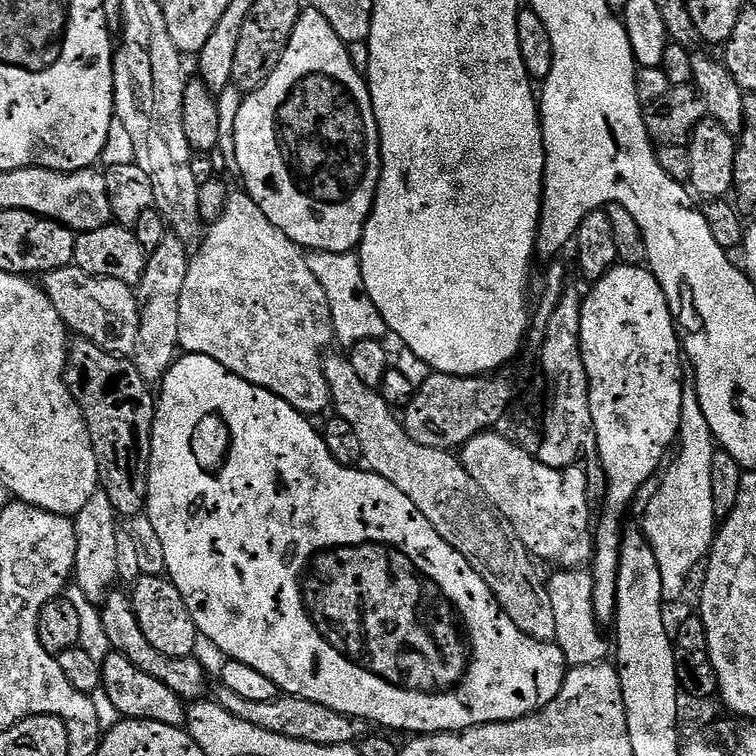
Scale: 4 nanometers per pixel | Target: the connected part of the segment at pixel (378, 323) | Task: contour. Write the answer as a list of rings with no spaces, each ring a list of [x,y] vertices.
[[[309,251],[307,257],[310,274],[318,278],[322,290],[326,290],[326,302],[330,302],[330,318],[335,343],[351,346],[367,340],[383,341],[389,335],[389,330],[378,306],[374,306],[374,302],[370,302],[370,294],[366,294],[366,282],[362,282],[359,255],[355,251],[342,254]]]

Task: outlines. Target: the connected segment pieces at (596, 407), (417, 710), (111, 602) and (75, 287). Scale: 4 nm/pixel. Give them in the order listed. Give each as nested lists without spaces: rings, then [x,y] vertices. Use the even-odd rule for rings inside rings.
[[[617,263],[616,267],[612,268],[608,271],[602,279],[595,281],[591,285],[592,288],[589,292],[586,292],[586,295],[581,299],[580,302],[580,357],[582,358],[582,362],[586,366],[586,374],[588,375],[588,393],[590,394],[590,414],[594,418],[594,430],[596,431],[596,454],[600,461],[600,466],[604,470],[604,480],[606,481],[606,485],[608,484],[608,509],[605,510],[604,513],[601,514],[600,520],[598,516],[598,523],[595,525],[594,528],[594,547],[592,549],[592,559],[590,561],[590,571],[592,573],[592,601],[594,602],[594,614],[596,615],[596,619],[600,621],[601,625],[608,626],[613,623],[614,617],[616,615],[616,603],[618,602],[618,558],[620,557],[620,538],[622,535],[622,527],[620,528],[620,519],[624,516],[624,511],[627,510],[628,507],[632,504],[632,499],[635,498],[636,495],[640,492],[640,487],[643,486],[644,483],[647,482],[648,479],[651,478],[652,475],[657,472],[658,469],[661,467],[660,459],[663,458],[664,455],[668,452],[668,447],[671,446],[673,443],[674,445],[677,443],[679,434],[680,434],[680,415],[682,414],[682,394],[684,393],[684,385],[686,383],[684,372],[680,369],[680,360],[682,364],[682,345],[680,343],[680,337],[678,335],[678,329],[672,319],[672,311],[670,310],[670,306],[666,302],[666,294],[662,290],[662,286],[658,281],[656,281],[656,275],[651,272],[647,267],[644,266],[637,266],[634,264],[621,264]]]
[[[189,352],[181,355],[170,366],[170,370],[164,379],[160,381],[156,417],[152,427],[152,453],[150,454],[150,470],[148,471],[146,515],[153,523],[159,541],[162,542],[163,553],[166,554],[165,573],[172,584],[178,586],[178,592],[182,594],[182,600],[186,602],[186,606],[190,610],[190,618],[194,618],[197,633],[203,639],[205,636],[224,655],[224,658],[237,660],[246,666],[254,666],[254,670],[258,670],[258,674],[266,674],[266,678],[270,678],[270,682],[274,682],[280,687],[281,693],[297,696],[310,702],[318,702],[322,706],[330,706],[330,710],[338,710],[347,716],[357,716],[359,720],[367,720],[369,725],[381,724],[382,727],[393,728],[396,732],[412,732],[408,734],[463,732],[465,728],[476,728],[480,724],[501,724],[507,720],[517,720],[546,707],[558,694],[558,690],[562,690],[562,682],[564,681],[566,661],[559,644],[535,640],[522,630],[518,630],[518,626],[514,626],[514,622],[510,622],[508,615],[492,599],[492,591],[488,589],[486,582],[482,582],[482,578],[470,566],[470,562],[466,562],[466,558],[462,558],[462,554],[458,554],[458,550],[454,550],[454,546],[450,546],[450,542],[446,542],[442,538],[442,534],[438,534],[438,530],[434,530],[434,526],[430,526],[430,522],[426,522],[426,514],[422,514],[418,510],[418,506],[414,506],[414,502],[410,502],[410,498],[406,498],[406,494],[402,494],[402,490],[398,490],[398,486],[394,486],[394,482],[386,482],[386,478],[382,478],[377,472],[365,470],[360,466],[339,464],[330,454],[323,435],[308,420],[311,419],[305,413],[300,412],[294,406],[290,406],[270,390],[259,388],[242,378],[238,378],[232,372],[228,372],[226,366],[222,366],[222,362],[214,362],[214,358],[206,358],[206,354]]]
[[[127,591],[109,592],[99,605],[99,610],[102,627],[106,630],[111,651],[122,653],[127,660],[134,662],[134,666],[138,666],[138,670],[142,670],[142,674],[150,674],[150,678],[158,678],[158,682],[170,686],[170,690],[174,690],[174,694],[178,694],[180,700],[200,702],[207,697],[204,696],[208,692],[207,670],[196,661],[195,655],[173,658],[162,654],[162,650],[154,650],[154,646],[150,646],[150,642],[146,642],[146,634],[142,634],[142,626],[138,626],[132,598]]]
[[[69,266],[43,273],[42,287],[50,302],[54,302],[54,310],[58,310],[58,314],[64,319],[65,328],[75,333],[77,337],[94,342],[99,348],[113,352],[115,356],[128,358],[135,353],[140,325],[140,306],[137,293],[129,285],[118,282],[114,278],[91,276],[80,268]]]

